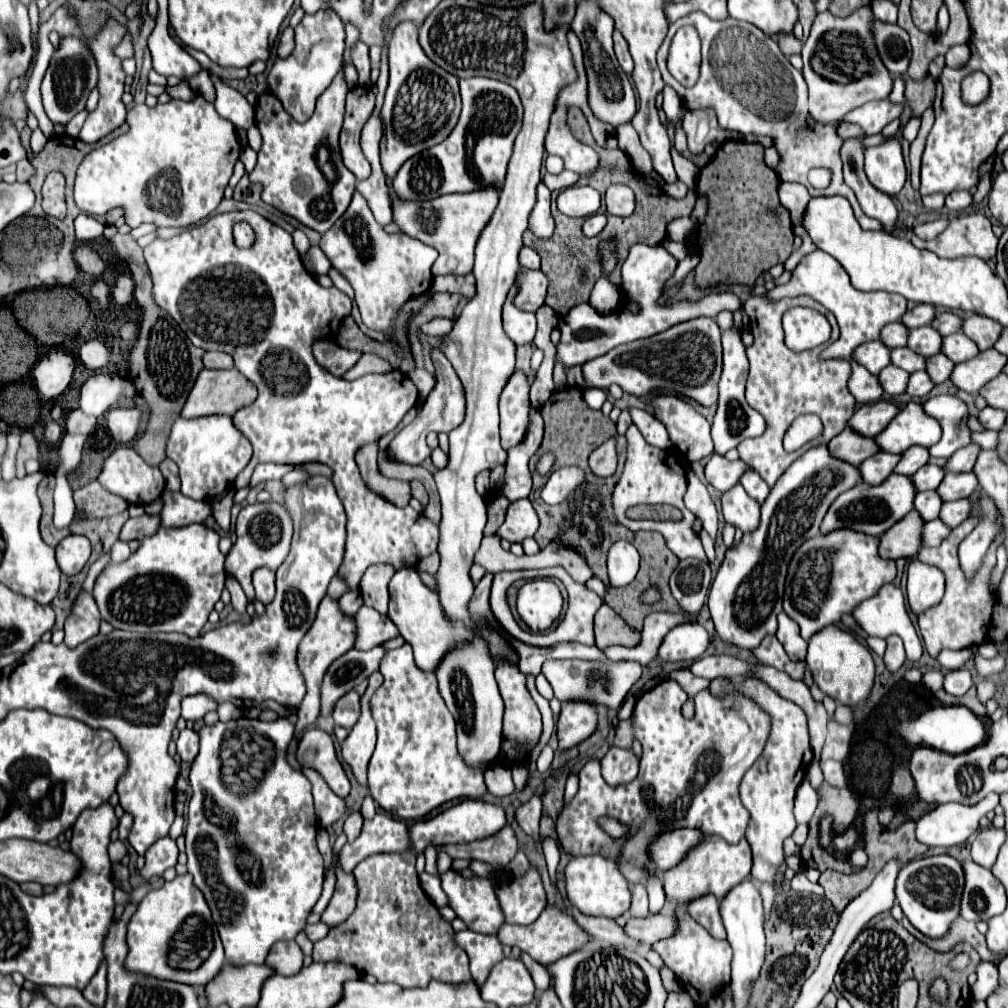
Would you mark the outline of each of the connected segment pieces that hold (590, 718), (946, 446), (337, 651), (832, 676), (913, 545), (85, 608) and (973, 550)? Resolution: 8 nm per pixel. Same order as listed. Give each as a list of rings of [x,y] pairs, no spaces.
[[[586,700],[562,702],[562,710],[556,722],[558,748],[570,750],[590,738],[598,728],[596,706]]]
[[[934,396],[922,402],[928,416],[934,416],[942,426],[942,438],[928,448],[932,458],[948,458],[962,446],[970,444],[970,430],[966,426],[968,408],[956,396]]]
[[[324,598],[320,602],[316,620],[312,622],[310,630],[306,632],[306,636],[302,638],[300,646],[298,646],[298,656],[296,656],[296,664],[300,674],[304,676],[306,682],[306,696],[302,700],[302,704],[298,706],[298,724],[296,724],[296,734],[300,734],[310,722],[314,722],[320,716],[320,684],[322,678],[326,674],[326,670],[330,668],[332,660],[340,658],[344,652],[348,652],[354,646],[354,638],[356,638],[356,624],[352,616],[344,616],[338,608],[338,602],[334,602],[332,598]]]
[[[836,624],[822,628],[808,640],[806,664],[820,690],[832,696],[836,702],[846,706],[858,706],[860,702],[866,702],[874,684],[874,660],[868,648],[862,646],[854,634],[838,628]]]
[[[908,512],[902,520],[898,520],[888,532],[880,536],[878,554],[888,560],[898,558],[912,558],[920,550],[920,534],[922,534],[922,520],[916,512]]]
[[[80,592],[74,602],[72,614],[66,618],[64,624],[64,632],[66,632],[64,644],[74,648],[84,640],[96,636],[98,628],[100,628],[100,612],[94,598],[90,592]]]
[[[980,494],[978,502],[980,502],[978,524],[972,530],[972,534],[962,540],[960,552],[958,552],[960,554],[960,564],[962,564],[962,568],[966,570],[968,576],[974,576],[974,572],[980,566],[986,550],[994,542],[996,534],[1003,530],[1002,522],[1000,522],[1000,512],[998,512],[994,500],[986,494]]]

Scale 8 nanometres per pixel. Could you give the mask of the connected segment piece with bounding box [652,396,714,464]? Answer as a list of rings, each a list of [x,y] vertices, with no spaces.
[[[656,396],[652,398],[652,414],[666,426],[670,442],[690,464],[712,456],[710,422],[692,404],[678,396]]]

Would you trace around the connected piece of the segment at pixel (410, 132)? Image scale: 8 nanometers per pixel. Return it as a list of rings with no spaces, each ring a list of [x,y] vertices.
[[[402,22],[396,26],[388,46],[390,84],[380,110],[384,136],[380,140],[380,162],[388,176],[396,176],[398,168],[414,154],[424,152],[442,142],[458,122],[460,92],[458,78],[424,54],[418,42],[418,26]]]

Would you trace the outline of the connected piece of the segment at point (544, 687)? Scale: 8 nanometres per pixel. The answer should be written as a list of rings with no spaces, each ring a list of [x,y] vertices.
[[[542,673],[536,676],[535,684],[538,692],[544,698],[550,701],[554,697],[552,687]]]

